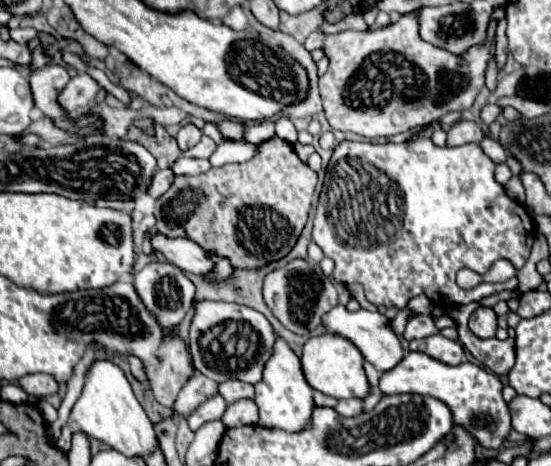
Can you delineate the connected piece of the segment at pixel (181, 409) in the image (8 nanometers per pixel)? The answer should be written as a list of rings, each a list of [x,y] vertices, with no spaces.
[[[196,374],[180,390],[176,402],[172,404],[172,412],[178,412],[180,416],[188,418],[200,404],[204,404],[208,398],[216,394],[218,394],[218,384],[214,380],[208,380],[204,374]]]

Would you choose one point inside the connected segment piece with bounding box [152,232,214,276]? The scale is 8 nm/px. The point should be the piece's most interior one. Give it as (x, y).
(187, 255)

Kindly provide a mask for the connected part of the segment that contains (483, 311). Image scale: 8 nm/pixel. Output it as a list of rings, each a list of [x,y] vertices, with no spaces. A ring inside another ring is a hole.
[[[478,308],[470,320],[468,320],[468,328],[472,330],[472,334],[476,334],[478,338],[494,338],[496,334],[496,314],[492,308]]]

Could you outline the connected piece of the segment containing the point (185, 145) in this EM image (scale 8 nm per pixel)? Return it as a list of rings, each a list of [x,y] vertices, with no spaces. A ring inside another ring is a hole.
[[[192,124],[182,126],[180,132],[178,132],[178,136],[176,136],[180,150],[186,152],[186,150],[190,150],[192,146],[196,146],[198,140],[200,140],[200,136],[202,136],[202,132],[200,132],[196,126],[192,126]]]

